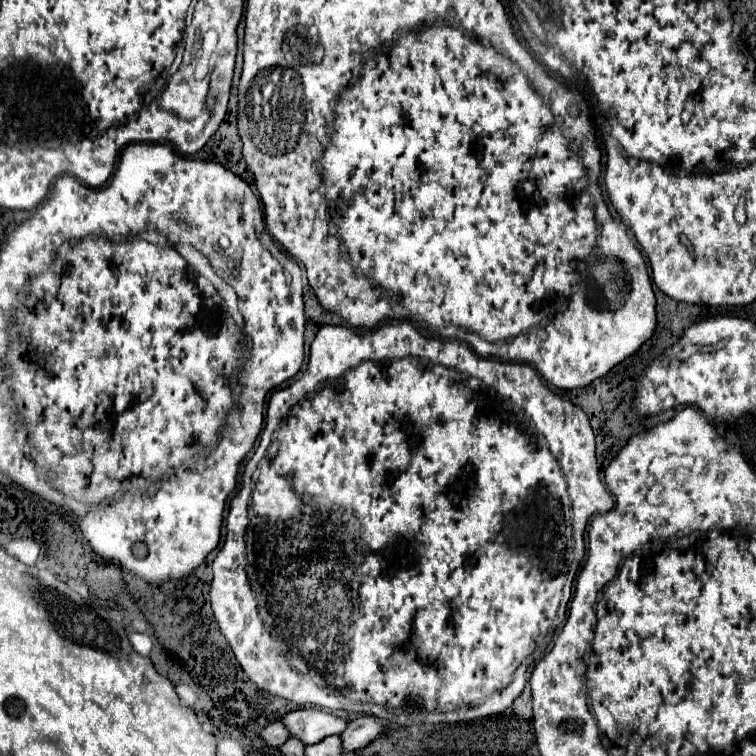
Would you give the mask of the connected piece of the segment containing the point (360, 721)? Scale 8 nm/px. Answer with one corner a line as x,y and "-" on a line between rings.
360,716
356,720
350,720
342,736
342,748
344,752
354,752
364,746
368,746
378,734
382,732
382,726
378,718
374,716

